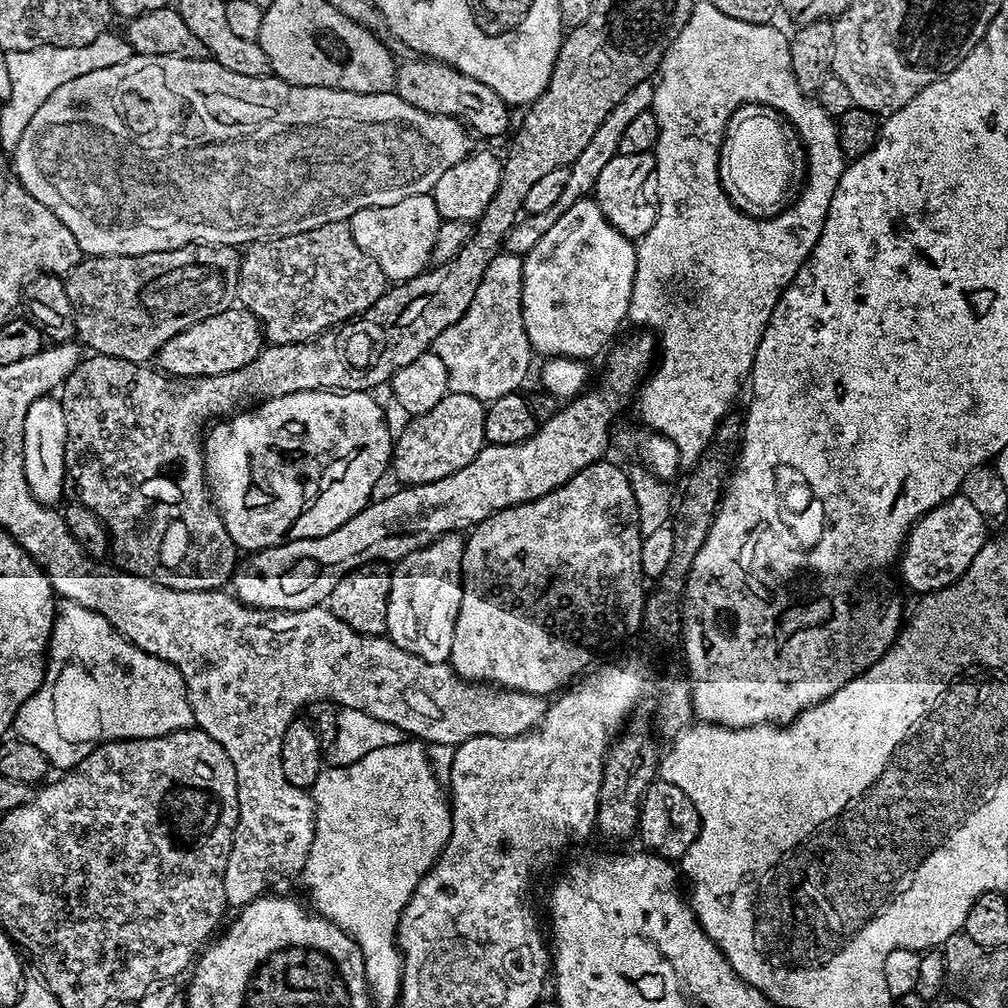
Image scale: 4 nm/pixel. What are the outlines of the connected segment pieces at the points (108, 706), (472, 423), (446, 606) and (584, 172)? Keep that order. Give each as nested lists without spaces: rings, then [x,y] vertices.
[[[65,600],[59,605],[56,620],[52,623],[52,636],[48,640],[44,680],[40,683],[39,690],[16,711],[14,732],[19,739],[30,742],[30,746],[38,746],[38,750],[42,750],[42,754],[53,769],[64,770],[69,767],[70,762],[81,760],[88,755],[89,751],[97,744],[109,740],[150,740],[155,736],[165,736],[167,732],[179,732],[181,728],[191,728],[193,724],[188,691],[184,685],[182,674],[177,668],[170,666],[164,660],[159,660],[156,656],[151,656],[135,648],[125,636],[120,636],[112,629],[110,622],[106,622],[106,618],[102,618],[102,614],[98,614],[94,610],[86,610],[86,606],[78,606],[69,600]]]
[[[449,392],[430,410],[421,416],[411,417],[408,425],[395,437],[392,450],[390,472],[397,476],[404,486],[417,484],[433,484],[466,466],[486,446],[484,443],[484,414],[486,411],[485,401],[478,398],[470,398],[468,394]]]
[[[458,532],[439,536],[433,544],[402,558],[390,572],[392,581],[384,623],[386,635],[394,646],[427,664],[445,663],[452,649],[456,615],[462,600],[460,571],[464,542],[465,537]]]
[[[651,79],[638,82],[638,86],[634,86],[634,90],[630,90],[630,94],[626,94],[626,98],[622,98],[622,102],[618,102],[618,106],[614,106],[614,110],[610,110],[610,114],[606,114],[606,118],[602,118],[602,126],[598,126],[598,130],[594,130],[594,138],[590,138],[586,150],[582,150],[582,154],[578,154],[578,158],[568,168],[562,198],[558,198],[558,202],[554,202],[554,206],[550,206],[550,210],[521,219],[509,230],[508,236],[504,240],[504,248],[511,255],[521,258],[527,256],[528,251],[538,242],[538,238],[542,238],[542,234],[546,234],[546,230],[550,230],[550,226],[554,226],[554,222],[558,222],[558,218],[562,218],[562,214],[566,214],[566,210],[570,210],[570,206],[595,193],[598,174],[602,174],[606,162],[610,162],[618,155],[622,133],[626,131],[626,126],[630,126],[631,120],[638,118],[638,114],[651,109],[655,89],[656,85]]]

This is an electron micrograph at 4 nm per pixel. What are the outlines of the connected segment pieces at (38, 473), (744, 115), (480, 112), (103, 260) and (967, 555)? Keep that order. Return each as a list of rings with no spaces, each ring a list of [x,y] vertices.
[[[36,399],[23,419],[23,474],[33,498],[40,504],[54,506],[64,496],[65,412],[59,399]]]
[[[744,104],[728,119],[718,170],[720,184],[737,210],[756,220],[769,220],[789,207],[794,190],[801,187],[806,153],[795,131],[777,113],[760,104]]]
[[[412,58],[409,64],[401,63],[396,70],[394,91],[410,106],[428,116],[449,116],[452,120],[459,120],[465,129],[471,130],[477,137],[500,136],[508,128],[509,105],[498,98],[494,90],[469,76],[461,75],[456,68],[439,60]]]
[[[209,242],[207,244],[187,244],[174,250],[155,252],[154,254],[142,254],[141,256],[94,256],[81,259],[80,265],[68,273],[64,280],[64,289],[68,295],[68,304],[72,307],[74,332],[78,337],[79,343],[85,349],[92,348],[88,350],[102,356],[122,358],[135,364],[144,364],[151,361],[156,353],[160,351],[160,347],[163,344],[170,342],[172,338],[178,334],[182,334],[190,326],[194,326],[198,322],[202,322],[206,318],[210,318],[212,315],[216,315],[227,309],[233,303],[231,300],[234,300],[236,283],[240,281],[240,257],[241,253],[235,247],[217,246],[215,243]]]
[[[963,494],[951,496],[930,510],[913,524],[902,545],[898,569],[905,586],[915,594],[927,594],[949,588],[955,580],[960,580],[970,562],[974,562],[978,550],[982,550],[984,541],[989,539],[990,532],[984,524],[987,524],[986,518],[966,502]]]

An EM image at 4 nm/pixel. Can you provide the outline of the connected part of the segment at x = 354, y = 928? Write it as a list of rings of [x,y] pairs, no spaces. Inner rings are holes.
[[[401,742],[396,745],[383,746],[380,750],[373,750],[370,754],[366,754],[364,758],[352,765],[325,767],[310,789],[316,825],[313,827],[314,838],[306,858],[302,881],[304,880],[304,888],[308,891],[309,898],[312,899],[311,907],[314,909],[315,915],[328,920],[331,924],[336,924],[356,944],[363,964],[384,964],[384,968],[388,968],[388,964],[392,964],[392,968],[400,968],[401,959],[396,946],[396,927],[401,914],[404,913],[404,907],[410,902],[420,879],[432,869],[432,865],[436,863],[436,859],[444,849],[444,841],[450,838],[450,826],[452,825],[451,811],[446,807],[445,801],[444,804],[440,801],[440,792],[435,778],[437,775],[434,773],[429,757],[426,758],[424,754],[425,745],[420,742],[408,743],[412,744]],[[376,948],[388,948],[388,956],[380,956],[380,960],[372,960],[372,956],[368,956],[368,952],[376,952]]]

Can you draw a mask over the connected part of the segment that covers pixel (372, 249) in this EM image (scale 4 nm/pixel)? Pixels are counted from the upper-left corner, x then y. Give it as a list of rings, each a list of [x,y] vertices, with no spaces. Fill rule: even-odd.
[[[431,195],[402,198],[402,202],[394,202],[394,206],[358,210],[358,214],[354,214],[352,219],[347,221],[354,242],[368,253],[368,257],[392,282],[413,280],[429,267],[434,238],[441,223],[441,216]]]

